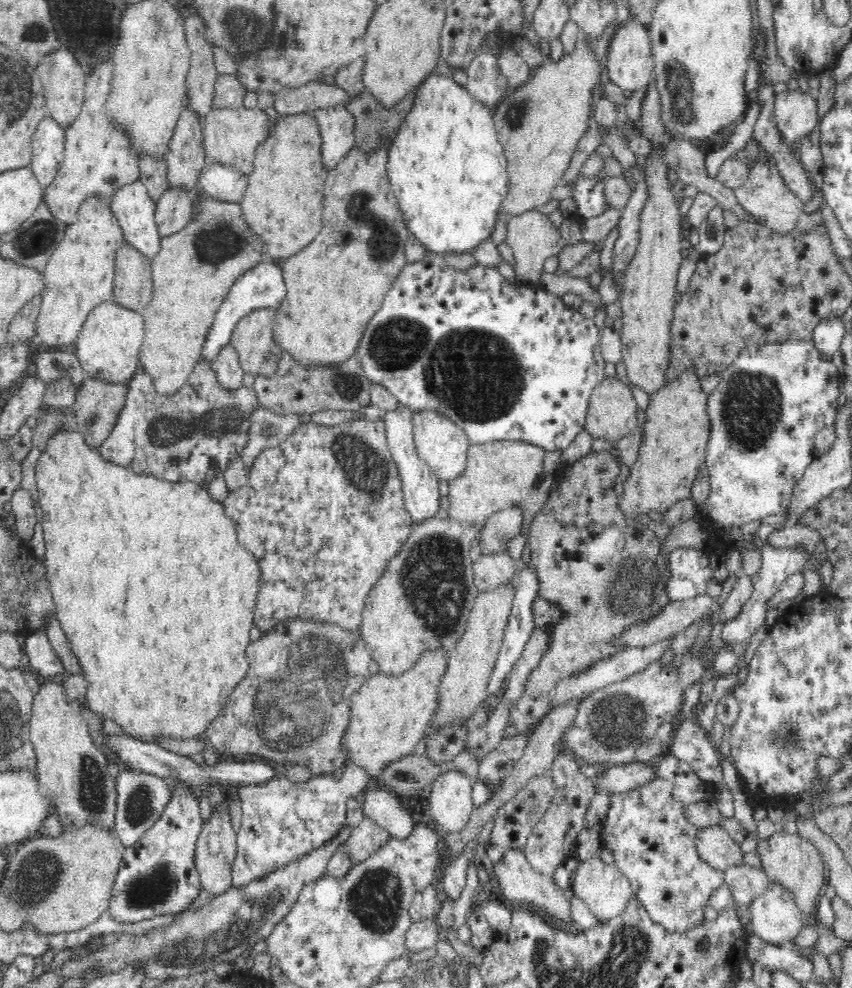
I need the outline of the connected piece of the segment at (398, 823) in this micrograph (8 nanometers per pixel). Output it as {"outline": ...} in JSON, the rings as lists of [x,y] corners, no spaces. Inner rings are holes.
{"outline":[[[382,785],[366,792],[361,811],[364,818],[378,824],[392,839],[408,838],[416,826],[411,814],[400,804],[398,795]]]}

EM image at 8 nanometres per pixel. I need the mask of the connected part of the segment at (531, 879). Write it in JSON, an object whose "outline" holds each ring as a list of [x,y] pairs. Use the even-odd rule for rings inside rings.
{"outline":[[[512,850],[503,852],[502,860],[494,864],[494,873],[498,878],[505,902],[517,902],[524,906],[533,906],[540,912],[550,914],[554,920],[564,924],[567,930],[575,931],[572,910],[570,909],[570,895],[568,890],[562,890],[556,886],[554,878],[550,875],[542,875],[530,867],[525,852]]]}

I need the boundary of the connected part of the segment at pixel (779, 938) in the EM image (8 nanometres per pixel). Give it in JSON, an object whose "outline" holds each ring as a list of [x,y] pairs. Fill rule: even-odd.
{"outline":[[[773,883],[754,901],[749,902],[750,922],[753,935],[760,937],[766,944],[774,946],[788,945],[802,930],[802,912],[799,910],[792,894],[781,885]]]}

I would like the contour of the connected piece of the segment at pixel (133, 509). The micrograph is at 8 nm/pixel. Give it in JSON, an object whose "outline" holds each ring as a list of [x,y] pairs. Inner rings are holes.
{"outline":[[[58,426],[59,429],[55,430],[49,435],[46,440],[46,446],[41,450],[40,458],[36,460],[36,468],[34,468],[36,474],[36,488],[38,489],[39,500],[36,504],[41,512],[42,517],[42,528],[43,528],[43,539],[45,542],[45,560],[44,565],[46,567],[47,580],[49,582],[49,589],[52,590],[53,604],[55,605],[56,617],[60,621],[62,630],[66,633],[72,649],[76,656],[80,657],[80,665],[84,669],[84,677],[89,682],[89,688],[86,692],[86,699],[88,701],[90,710],[104,716],[106,719],[114,720],[118,725],[122,727],[122,730],[127,736],[132,738],[140,738],[140,740],[148,740],[154,742],[158,736],[164,736],[166,738],[176,739],[191,739],[198,738],[201,734],[204,734],[206,727],[215,719],[219,712],[224,708],[225,702],[227,701],[228,694],[231,690],[245,677],[248,668],[247,661],[247,647],[251,644],[250,640],[250,629],[254,626],[253,618],[256,606],[256,598],[258,596],[258,590],[260,590],[260,566],[258,566],[258,560],[256,556],[252,554],[247,548],[244,548],[238,541],[236,532],[236,523],[232,517],[226,515],[225,507],[222,502],[218,502],[208,486],[200,485],[199,482],[194,480],[186,479],[170,481],[162,478],[159,475],[152,473],[136,473],[134,469],[122,466],[111,459],[105,459],[103,454],[100,453],[100,449],[96,446],[91,446],[85,440],[85,435],[76,430],[65,430],[64,427]]]}

